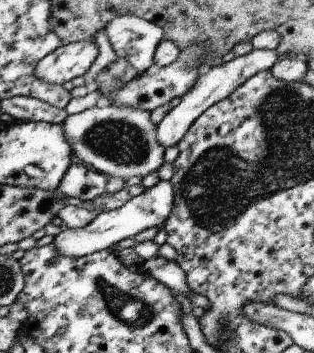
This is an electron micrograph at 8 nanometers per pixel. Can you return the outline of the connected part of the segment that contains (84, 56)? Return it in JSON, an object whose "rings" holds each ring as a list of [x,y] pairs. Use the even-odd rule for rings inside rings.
{"rings":[[[93,40],[61,44],[37,62],[34,74],[42,82],[61,85],[64,81],[83,75],[97,57]]]}

